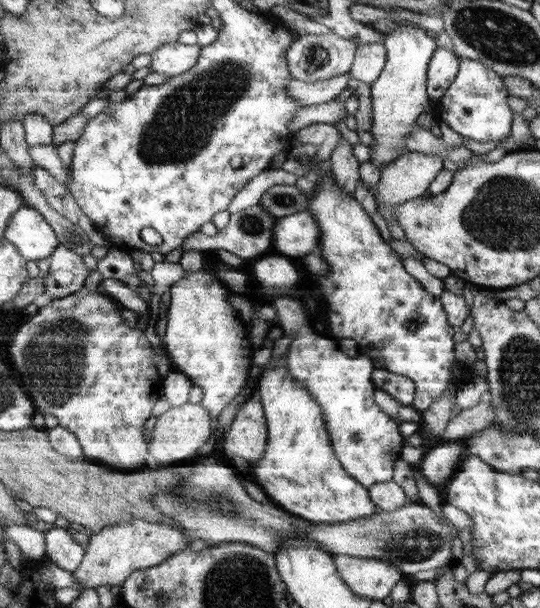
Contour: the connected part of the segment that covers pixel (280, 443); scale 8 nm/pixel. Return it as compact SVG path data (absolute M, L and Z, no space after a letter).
M284 353L277 361L270 360L263 369L257 379L256 390L262 397L262 406L269 419L269 444L265 449L265 456L251 463L248 477L264 488L268 498L278 500L274 502L276 506L313 524L346 523L374 517L378 510L376 503L370 498L369 490L362 483L356 482L336 458L322 407L310 390L291 375L287 367L287 354Z

